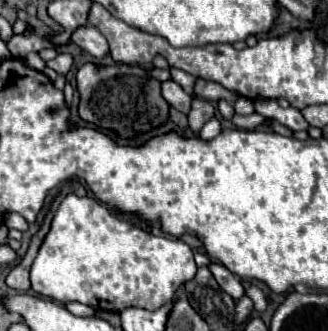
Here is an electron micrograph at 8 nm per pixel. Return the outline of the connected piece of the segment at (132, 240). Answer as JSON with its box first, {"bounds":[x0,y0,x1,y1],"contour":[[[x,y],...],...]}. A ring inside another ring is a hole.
{"bounds":[31,195,197,311],"contour":[[[67,195],[59,205],[51,231],[47,233],[39,255],[31,265],[31,289],[43,297],[49,297],[59,303],[79,301],[97,311],[123,311],[127,307],[141,307],[155,311],[167,301],[173,299],[177,287],[197,273],[193,261],[193,249],[181,239],[157,237],[125,217],[115,217],[103,203],[91,197]]]}

